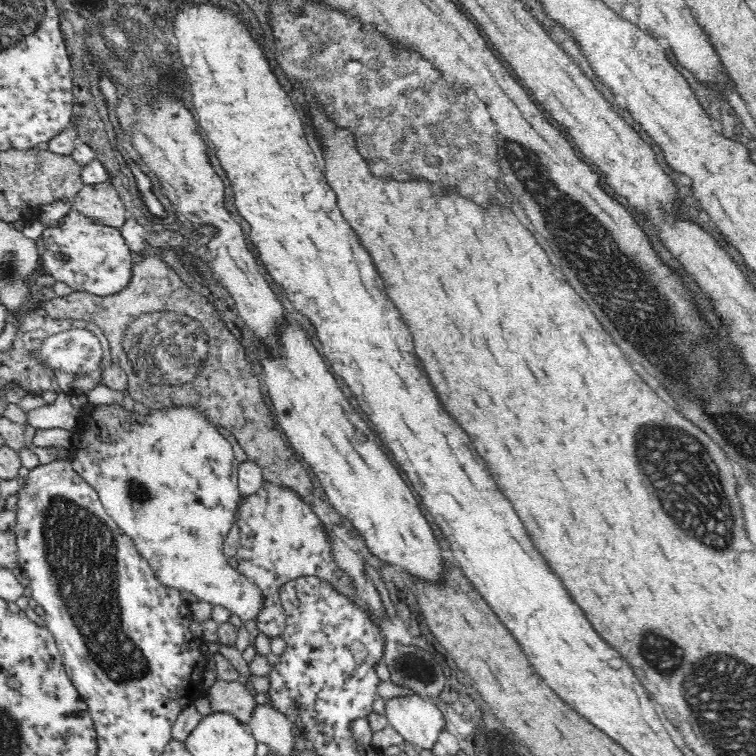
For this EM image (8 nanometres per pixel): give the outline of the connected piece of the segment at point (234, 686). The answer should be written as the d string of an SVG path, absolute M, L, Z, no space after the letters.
M218 679L208 688L206 696L210 701L212 712L230 713L243 724L251 719L257 705L243 680L225 682Z

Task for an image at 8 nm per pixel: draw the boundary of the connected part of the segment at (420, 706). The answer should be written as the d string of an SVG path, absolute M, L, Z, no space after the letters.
M418 694L386 700L385 715L404 741L419 750L432 749L445 726L444 715L434 705L434 700Z

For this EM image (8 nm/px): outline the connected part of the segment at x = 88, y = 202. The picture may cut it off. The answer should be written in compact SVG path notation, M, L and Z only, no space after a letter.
M110 181L85 185L73 199L73 208L96 222L114 228L121 228L126 222L124 202Z

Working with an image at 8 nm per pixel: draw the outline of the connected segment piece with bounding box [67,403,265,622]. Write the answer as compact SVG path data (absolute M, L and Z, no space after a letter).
M101 404L100 407L89 405L86 408L85 416L80 416L82 422L86 422L85 428L81 428L78 432L74 432L72 436L71 447L68 449L67 459L76 462L76 470L80 470L80 478L90 483L92 488L96 489L104 509L108 516L128 534L128 537L134 541L134 545L138 547L140 555L150 563L150 567L156 573L156 579L160 579L162 585L186 590L198 597L198 600L205 600L211 605L220 605L228 609L230 613L234 613L241 618L242 622L255 619L264 609L264 596L260 587L248 579L244 574L240 573L236 567L230 564L230 559L226 558L222 551L222 543L225 535L228 534L234 518L236 517L236 508L238 508L238 500L242 497L239 492L239 484L237 481L238 465L240 462L234 456L232 445L228 440L222 437L222 434L216 429L216 425L208 420L200 411L196 411L193 407L184 406L163 410L150 410L150 413L144 417L136 412L127 412L121 404Z

